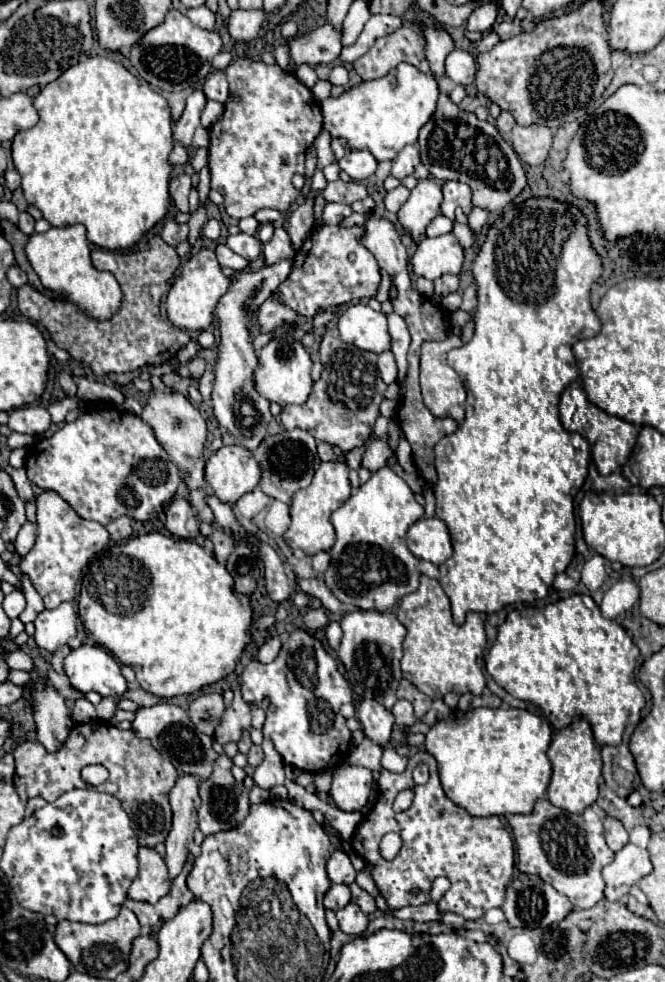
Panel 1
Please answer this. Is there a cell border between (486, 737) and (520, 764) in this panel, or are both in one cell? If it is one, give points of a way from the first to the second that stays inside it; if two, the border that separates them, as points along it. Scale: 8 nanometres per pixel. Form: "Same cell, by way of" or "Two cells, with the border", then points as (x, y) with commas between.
Same cell, by way of (494, 745), (514, 753)

